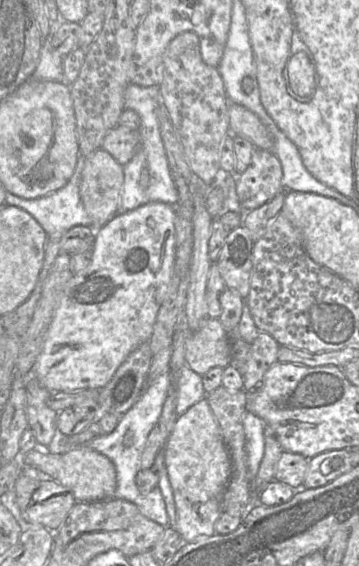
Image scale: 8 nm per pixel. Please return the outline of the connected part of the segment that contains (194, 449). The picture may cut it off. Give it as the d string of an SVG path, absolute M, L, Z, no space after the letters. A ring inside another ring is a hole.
M206 396L177 418L167 440L165 466L176 506L174 528L183 542L216 534L214 525L222 513L222 496L231 476L231 458Z

